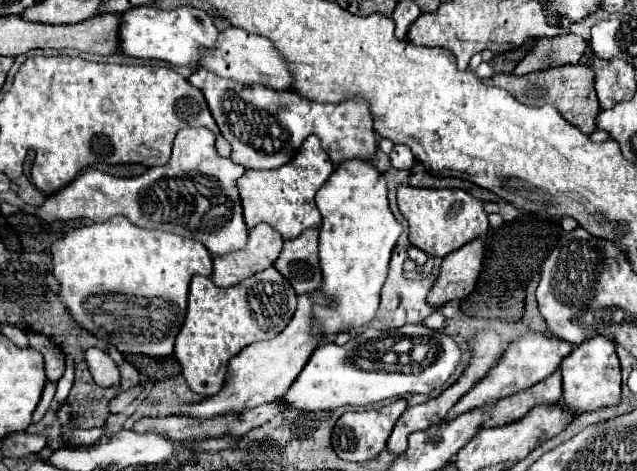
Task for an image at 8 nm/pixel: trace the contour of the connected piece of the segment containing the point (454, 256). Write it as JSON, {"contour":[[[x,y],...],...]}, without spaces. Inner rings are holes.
{"contour":[[[483,240],[469,242],[467,246],[447,254],[441,264],[441,274],[429,292],[433,306],[443,306],[455,298],[465,298],[473,292],[483,268],[485,244]]]}

